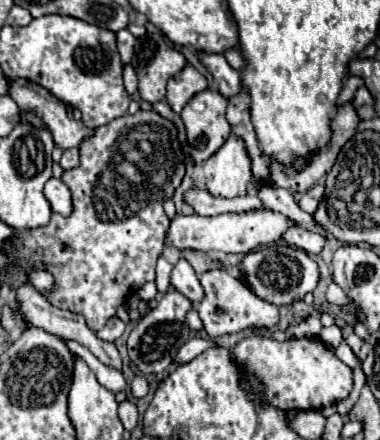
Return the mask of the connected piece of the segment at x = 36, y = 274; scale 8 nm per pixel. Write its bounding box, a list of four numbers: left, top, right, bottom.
[29,271,53,293]

